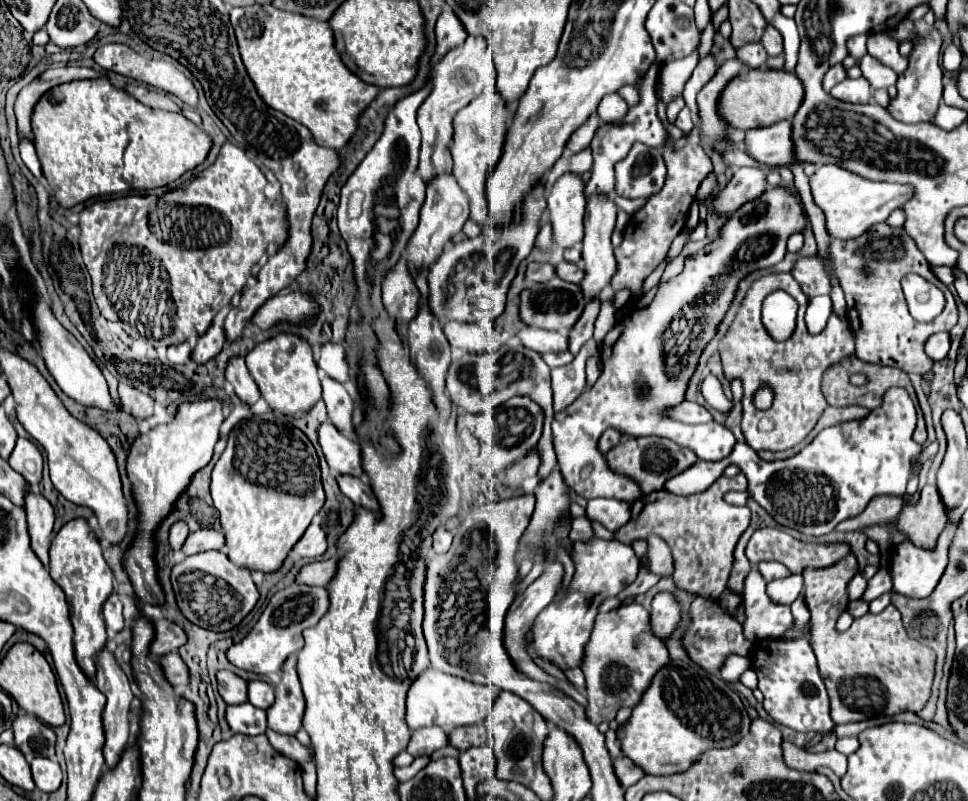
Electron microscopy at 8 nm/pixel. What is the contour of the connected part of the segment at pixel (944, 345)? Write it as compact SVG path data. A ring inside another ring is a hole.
M935 333L931 335L931 339L927 339L925 343L925 353L933 359L933 361L941 361L947 357L947 351L949 351L949 333Z

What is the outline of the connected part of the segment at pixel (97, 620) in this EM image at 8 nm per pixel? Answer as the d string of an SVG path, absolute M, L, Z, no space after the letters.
M79 517L63 525L63 529L55 535L51 549L49 549L49 573L55 579L55 583L65 591L67 603L71 609L71 623L75 629L73 645L75 645L75 657L83 671L87 671L89 679L95 677L95 655L105 647L107 635L105 635L105 621L101 607L107 601L107 597L113 591L113 573L107 567L99 539L87 519Z

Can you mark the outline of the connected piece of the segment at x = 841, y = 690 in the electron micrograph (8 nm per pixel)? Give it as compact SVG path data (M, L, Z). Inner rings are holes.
M849 553L835 563L835 567L803 571L803 595L811 611L809 643L819 661L819 673L831 699L831 719L835 725L923 709L931 693L935 669L933 649L907 635L901 613L893 605L879 615L867 613L865 617L855 619L845 633L835 629L837 619L849 604L847 585L858 573L855 558Z

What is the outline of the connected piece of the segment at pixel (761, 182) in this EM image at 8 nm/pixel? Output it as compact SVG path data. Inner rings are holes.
M741 167L735 171L735 175L729 179L727 187L713 197L713 205L719 215L731 215L731 211L737 211L743 203L749 199L757 199L765 189L767 173L763 169L755 167Z

